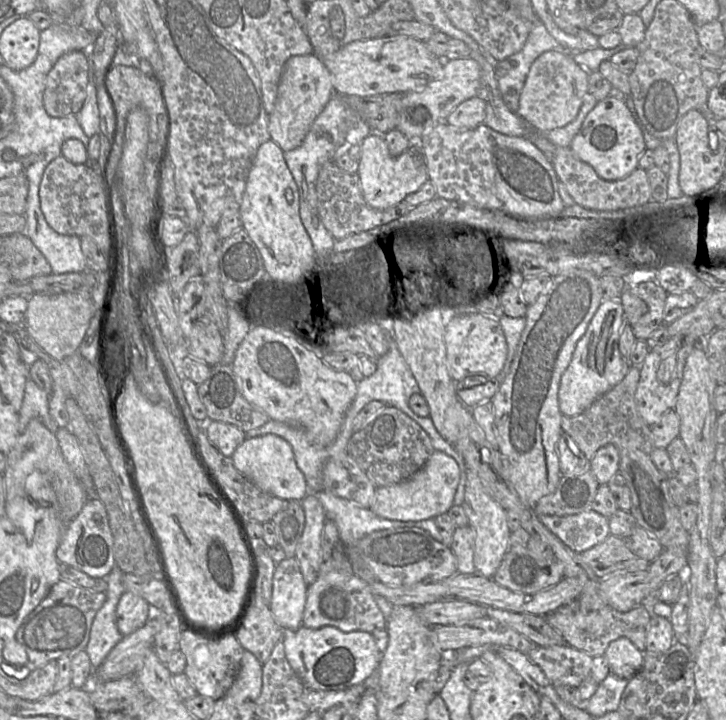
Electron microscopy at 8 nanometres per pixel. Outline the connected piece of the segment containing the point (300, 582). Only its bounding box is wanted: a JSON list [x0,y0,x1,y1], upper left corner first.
[270,557,307,630]

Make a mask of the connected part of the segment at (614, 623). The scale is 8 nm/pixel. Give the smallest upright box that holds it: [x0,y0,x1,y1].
[545,580,651,657]

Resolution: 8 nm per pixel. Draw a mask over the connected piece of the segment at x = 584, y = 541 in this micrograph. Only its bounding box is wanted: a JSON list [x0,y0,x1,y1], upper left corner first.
[540,510,610,553]

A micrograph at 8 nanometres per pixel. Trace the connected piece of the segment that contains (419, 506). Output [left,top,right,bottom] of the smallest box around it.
[370,451,460,521]

